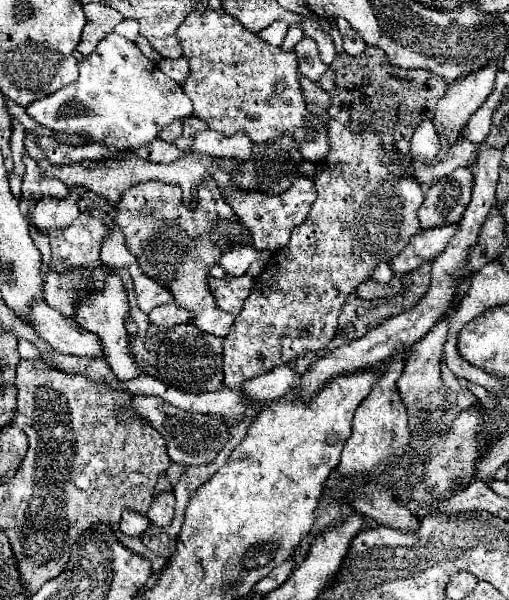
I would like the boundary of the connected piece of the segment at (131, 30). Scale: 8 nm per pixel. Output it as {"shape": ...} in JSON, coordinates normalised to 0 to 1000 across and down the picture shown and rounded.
{"shape":[[[244,32],[244,35],[232,38],[232,45],[220,48],[220,55],[251,62],[251,68],[267,68],[267,62],[271,62],[271,38],[255,35],[255,32]]]}

